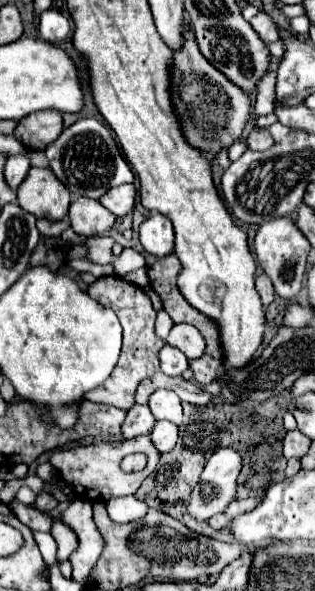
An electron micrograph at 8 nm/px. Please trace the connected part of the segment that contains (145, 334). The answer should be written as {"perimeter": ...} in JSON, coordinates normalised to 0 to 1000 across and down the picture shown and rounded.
{"perimeter":[[[327,467],[302,481],[283,484],[276,497],[302,504],[314,514],[352,521],[390,552],[390,589],[371,619],[359,623],[352,636],[308,653],[302,660],[283,660],[263,673],[314,684],[346,684],[384,694],[416,694],[429,687],[429,660],[448,643],[460,643],[473,633],[492,633],[505,626],[505,592],[517,589],[524,579],[511,579],[492,565],[492,525],[479,518],[473,501],[441,487],[422,484],[416,477],[397,477],[378,467]]]}

